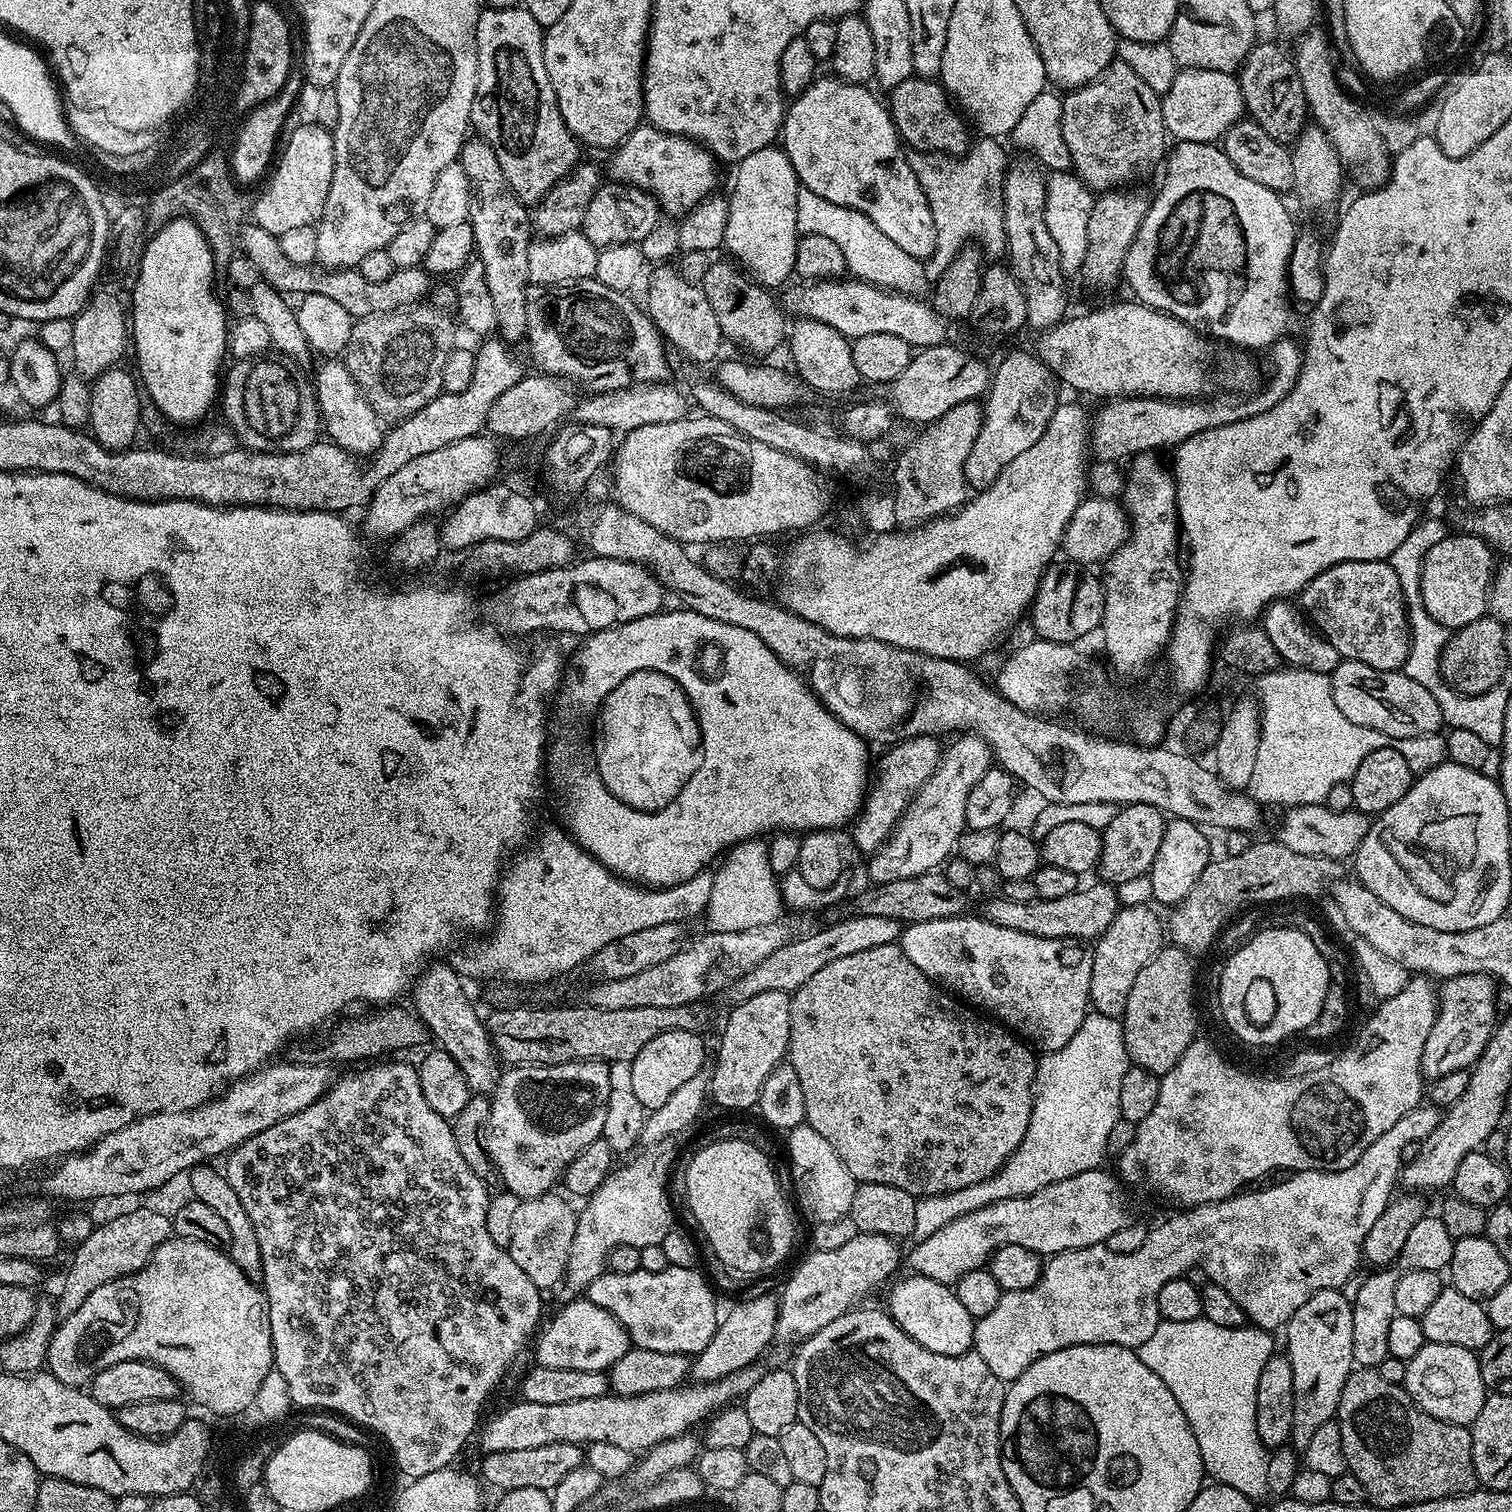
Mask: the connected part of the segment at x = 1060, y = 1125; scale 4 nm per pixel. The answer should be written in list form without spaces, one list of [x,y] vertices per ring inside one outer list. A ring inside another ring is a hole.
[[[1092,1010],[1085,1016],[1082,1026],[1074,1030],[1074,1038],[1062,1046],[1062,1050],[1045,1052],[1039,1057],[1036,1065],[1036,1086],[1032,1098],[1030,1126],[1026,1126],[1026,1138],[1010,1154],[1010,1158],[999,1172],[990,1178],[978,1182],[974,1186],[966,1186],[957,1192],[945,1192],[942,1196],[919,1197],[914,1206],[914,1230],[912,1236],[917,1241],[930,1238],[942,1226],[954,1222],[954,1218],[970,1214],[982,1206],[990,1206],[994,1202],[1002,1202],[1006,1198],[1029,1196],[1054,1182],[1062,1182],[1062,1178],[1074,1178],[1074,1174],[1082,1174],[1086,1170],[1101,1167],[1106,1160],[1107,1139],[1114,1124],[1121,1120],[1118,1110],[1118,1093],[1122,1087],[1122,1074],[1130,1067],[1124,1026],[1117,1017],[1107,1016]]]

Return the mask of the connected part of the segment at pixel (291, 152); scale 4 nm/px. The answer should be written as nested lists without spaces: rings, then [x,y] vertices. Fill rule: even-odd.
[[[315,122],[294,129],[288,136],[288,145],[285,148],[283,145],[271,169],[270,179],[263,185],[264,193],[256,200],[254,222],[262,226],[262,230],[279,237],[291,228],[315,225],[324,212],[333,174],[332,132]]]

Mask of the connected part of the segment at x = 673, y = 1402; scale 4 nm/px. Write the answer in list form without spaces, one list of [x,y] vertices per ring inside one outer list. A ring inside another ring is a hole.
[[[753,1363],[720,1380],[697,1383],[692,1388],[681,1386],[637,1396],[609,1394],[598,1398],[582,1398],[582,1402],[562,1402],[555,1406],[541,1406],[539,1402],[526,1402],[520,1398],[517,1404],[510,1405],[493,1420],[483,1421],[478,1432],[481,1453],[530,1450],[550,1442],[570,1442],[581,1446],[610,1442],[621,1450],[643,1454],[670,1438],[689,1433],[694,1424],[699,1425],[713,1412],[739,1401],[754,1386],[754,1382],[764,1376],[765,1369],[760,1367],[759,1363]]]

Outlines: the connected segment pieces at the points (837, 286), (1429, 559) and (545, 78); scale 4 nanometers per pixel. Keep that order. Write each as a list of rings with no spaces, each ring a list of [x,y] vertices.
[[[841,278],[839,280],[818,280],[805,283],[804,288],[796,288],[782,296],[785,309],[796,307],[801,317],[808,317],[833,327],[847,338],[866,334],[894,334],[902,338],[913,350],[929,348],[945,343],[949,339],[950,321],[938,314],[927,299],[903,296],[876,284],[867,284],[865,280]]]
[[[1449,534],[1430,548],[1423,562],[1420,579],[1420,597],[1426,612],[1434,622],[1449,630],[1468,626],[1486,615],[1488,611],[1488,589],[1494,575],[1493,549],[1482,538],[1471,534],[1456,536]]]
[[[522,6],[485,7],[478,18],[476,31],[478,78],[471,127],[479,139],[492,147],[494,158],[498,158],[498,166],[502,166],[502,174],[506,174],[506,182],[510,182],[514,194],[528,206],[535,205],[558,181],[570,176],[573,168],[582,160],[581,145],[558,110],[554,86],[550,86],[550,74],[546,74],[544,33],[545,29],[540,28]]]

